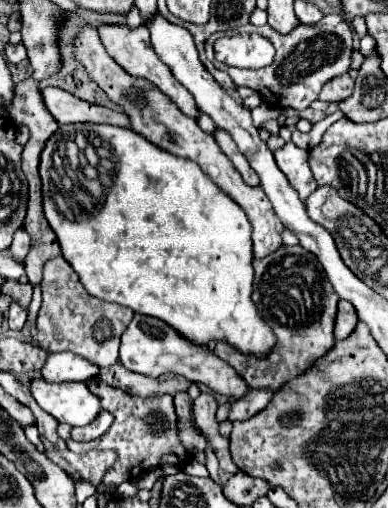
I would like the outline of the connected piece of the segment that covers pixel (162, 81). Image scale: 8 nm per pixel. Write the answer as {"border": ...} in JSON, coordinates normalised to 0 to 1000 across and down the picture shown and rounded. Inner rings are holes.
{"border":[[[255,49],[250,53],[255,61],[255,77],[265,85],[265,93],[276,96],[276,104],[338,148],[348,152],[374,152],[384,156],[389,163],[399,163],[425,187],[436,187],[456,211],[477,222],[477,226],[492,226],[492,230],[508,230],[508,211],[503,211],[503,195],[492,195],[492,183],[441,148],[436,132],[405,112],[405,104],[394,100],[394,93],[384,89],[384,61],[374,49],[358,49],[348,57],[338,57],[332,49]]]}

